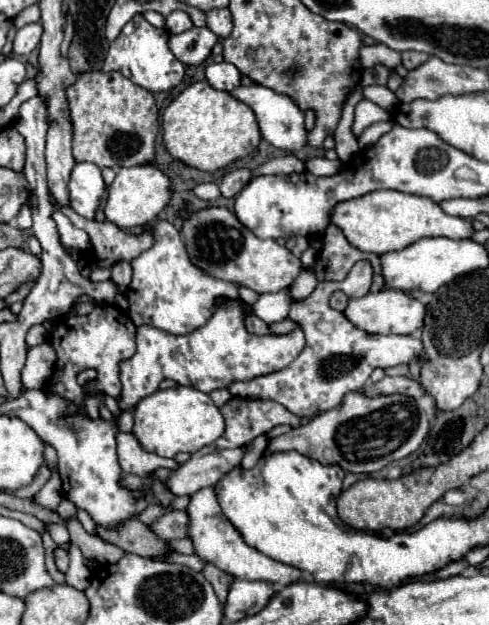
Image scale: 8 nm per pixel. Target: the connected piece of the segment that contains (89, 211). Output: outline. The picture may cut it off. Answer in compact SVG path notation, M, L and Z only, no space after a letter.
M89 162L75 164L69 180L69 194L71 194L71 208L83 218L93 220L105 194L105 182L99 166Z

